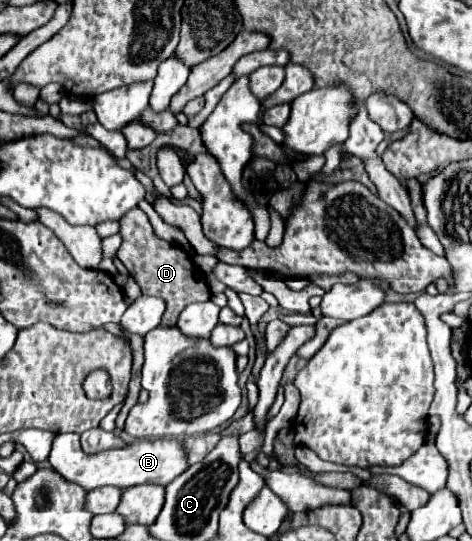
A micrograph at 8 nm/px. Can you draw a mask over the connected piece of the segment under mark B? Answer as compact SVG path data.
M58 434L52 444L52 452L48 462L56 472L60 472L68 482L82 486L86 492L100 486L118 486L130 488L136 484L170 484L176 476L180 476L186 464L186 450L180 440L136 440L126 444L124 448L112 448L98 454L86 454L80 448L78 434Z

